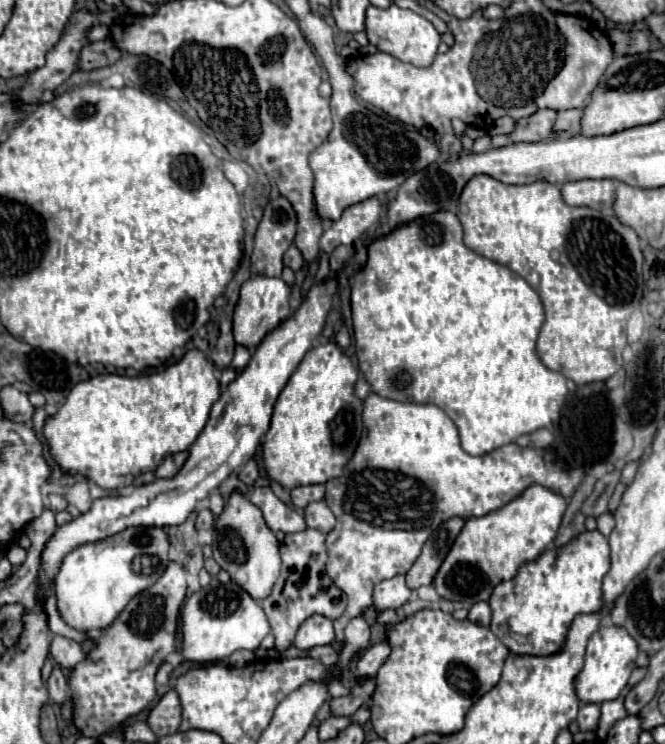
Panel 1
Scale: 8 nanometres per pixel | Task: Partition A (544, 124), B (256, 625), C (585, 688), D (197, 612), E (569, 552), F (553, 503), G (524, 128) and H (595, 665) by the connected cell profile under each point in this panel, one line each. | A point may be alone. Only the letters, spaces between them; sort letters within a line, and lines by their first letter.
A G
B D
C H
E
F

